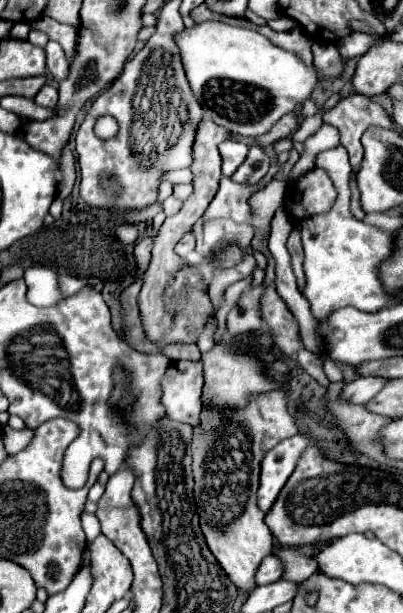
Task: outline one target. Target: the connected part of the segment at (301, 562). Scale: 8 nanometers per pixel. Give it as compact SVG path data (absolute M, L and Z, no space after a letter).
M283 548L277 552L285 564L285 576L287 580L305 580L317 570L317 562L313 556L301 552L301 548Z

